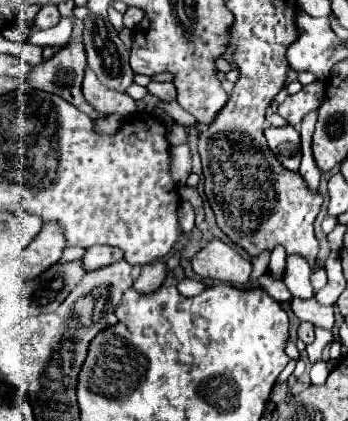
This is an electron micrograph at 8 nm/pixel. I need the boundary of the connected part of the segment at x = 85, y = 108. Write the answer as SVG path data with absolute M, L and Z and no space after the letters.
M72 40L68 42L66 46L58 48L58 52L50 58L50 60L44 60L44 64L36 66L34 72L28 72L28 82L38 88L38 90L44 90L44 92L50 92L50 94L56 94L64 100L68 100L70 104L74 104L80 112L86 112L90 118L98 118L100 114L96 114L96 110L92 110L92 106L88 106L88 102L84 102L84 96L82 96L82 78L84 78L84 70L86 70L86 52L84 52L84 44L82 40Z

